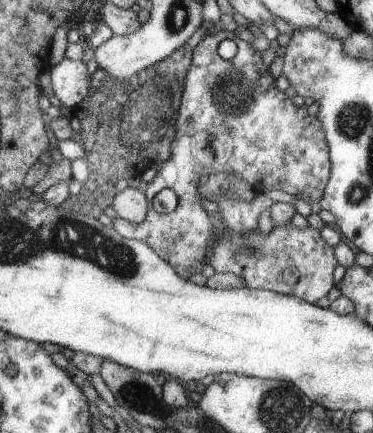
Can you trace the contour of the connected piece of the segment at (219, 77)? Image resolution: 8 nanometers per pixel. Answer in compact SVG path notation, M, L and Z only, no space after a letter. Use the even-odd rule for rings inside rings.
M220 27L217 33L205 36L194 47L192 54L195 55L195 67L191 67L191 75L187 75L187 95L183 95L182 109L177 119L174 154L157 169L152 181L143 186L145 197L150 202L162 189L173 190L177 195L177 206L172 212L165 214L151 210L145 221L133 224L133 227L123 227L121 223L125 221L119 219L112 222L119 235L125 239L150 244L164 260L174 266L178 275L187 279L201 273L203 266L209 262L209 254L213 253L212 247L220 234L218 221L209 216L202 204L203 197L199 194L201 176L225 172L230 179L238 176L248 182L257 194L261 191L265 193L281 190L309 204L319 203L323 199L325 186L333 176L333 164L323 125L315 115L307 113L306 106L293 105L293 101L283 91L279 91L279 83L265 65L261 51L257 51L253 45L241 40L233 32ZM224 39L235 41L238 47L237 54L230 60L224 60L217 52L219 43Z

